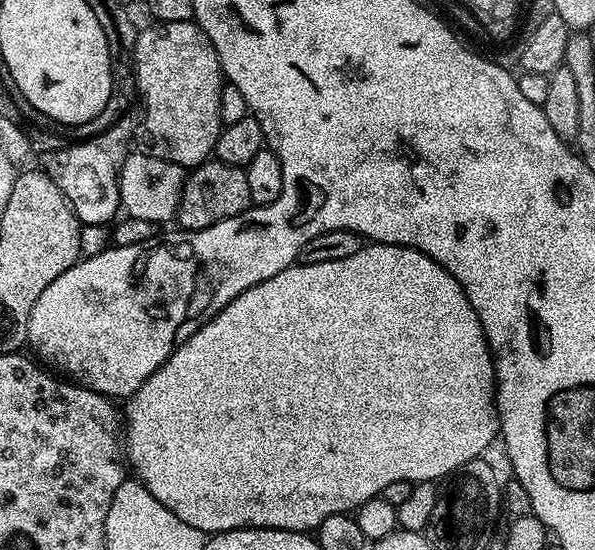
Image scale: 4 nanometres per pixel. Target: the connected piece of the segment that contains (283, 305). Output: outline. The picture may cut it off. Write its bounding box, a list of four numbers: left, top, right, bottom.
[125,242,500,534]

